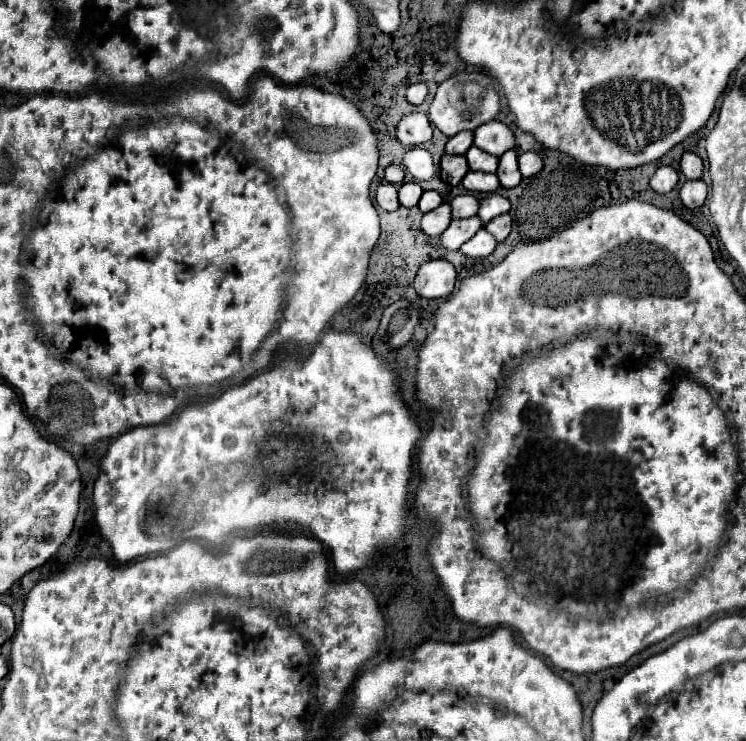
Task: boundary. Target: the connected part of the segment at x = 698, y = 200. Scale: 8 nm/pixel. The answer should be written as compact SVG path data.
M687 180L683 186L681 186L681 192L679 192L683 204L689 208L689 210L695 210L695 208L701 208L705 198L707 198L707 184L703 180Z

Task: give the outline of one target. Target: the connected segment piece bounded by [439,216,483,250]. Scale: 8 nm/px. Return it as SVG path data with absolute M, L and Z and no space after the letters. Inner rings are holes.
M477 216L465 218L465 220L453 220L449 224L449 228L439 236L439 242L447 250L459 250L461 244L465 244L469 238L473 238L481 226L483 224L481 224L481 220L477 220Z

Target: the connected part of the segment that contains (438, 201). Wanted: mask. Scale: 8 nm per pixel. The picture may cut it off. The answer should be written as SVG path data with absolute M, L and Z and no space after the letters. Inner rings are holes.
M427 190L427 192L423 192L423 196L421 196L421 200L419 200L419 208L421 208L421 212L431 212L431 210L435 210L437 206L441 206L445 200L443 200L443 196L439 194L439 192L435 192L435 190Z

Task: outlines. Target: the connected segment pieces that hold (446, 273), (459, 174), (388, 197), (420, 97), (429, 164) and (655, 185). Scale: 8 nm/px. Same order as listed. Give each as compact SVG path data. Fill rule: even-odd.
M447 260L425 262L415 276L415 290L423 298L443 298L453 292L455 268Z
M445 154L441 158L441 180L447 182L449 186L457 186L463 176L469 172L469 166L467 166L467 160L465 156L451 156L451 154Z
M383 182L383 184L377 188L377 192L375 192L375 200L377 200L377 204L379 204L383 210L387 210L387 212L393 212L393 210L399 208L397 188L395 188L393 184Z
M411 84L407 88L407 100L413 104L413 106L419 106L427 96L427 86L425 84Z
M409 148L405 152L405 170L409 170L417 180L429 180L437 172L431 154L423 148Z
M659 166L651 178L651 188L657 194L667 194L677 186L677 182L679 182L679 176L671 166Z

